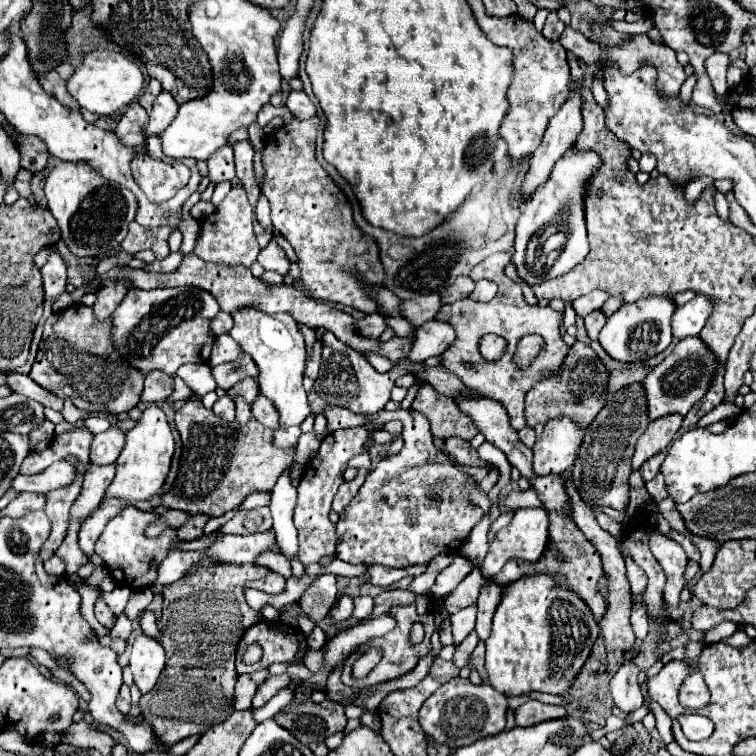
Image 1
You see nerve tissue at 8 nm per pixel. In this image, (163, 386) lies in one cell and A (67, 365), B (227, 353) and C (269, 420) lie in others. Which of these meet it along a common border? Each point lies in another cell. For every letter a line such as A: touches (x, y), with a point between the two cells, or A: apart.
A: touches (142, 389)
B: apart
C: apart

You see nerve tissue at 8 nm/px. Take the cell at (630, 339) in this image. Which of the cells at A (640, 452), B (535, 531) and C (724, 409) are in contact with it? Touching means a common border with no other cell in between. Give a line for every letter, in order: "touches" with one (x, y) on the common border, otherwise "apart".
A: apart
B: apart
C: apart

